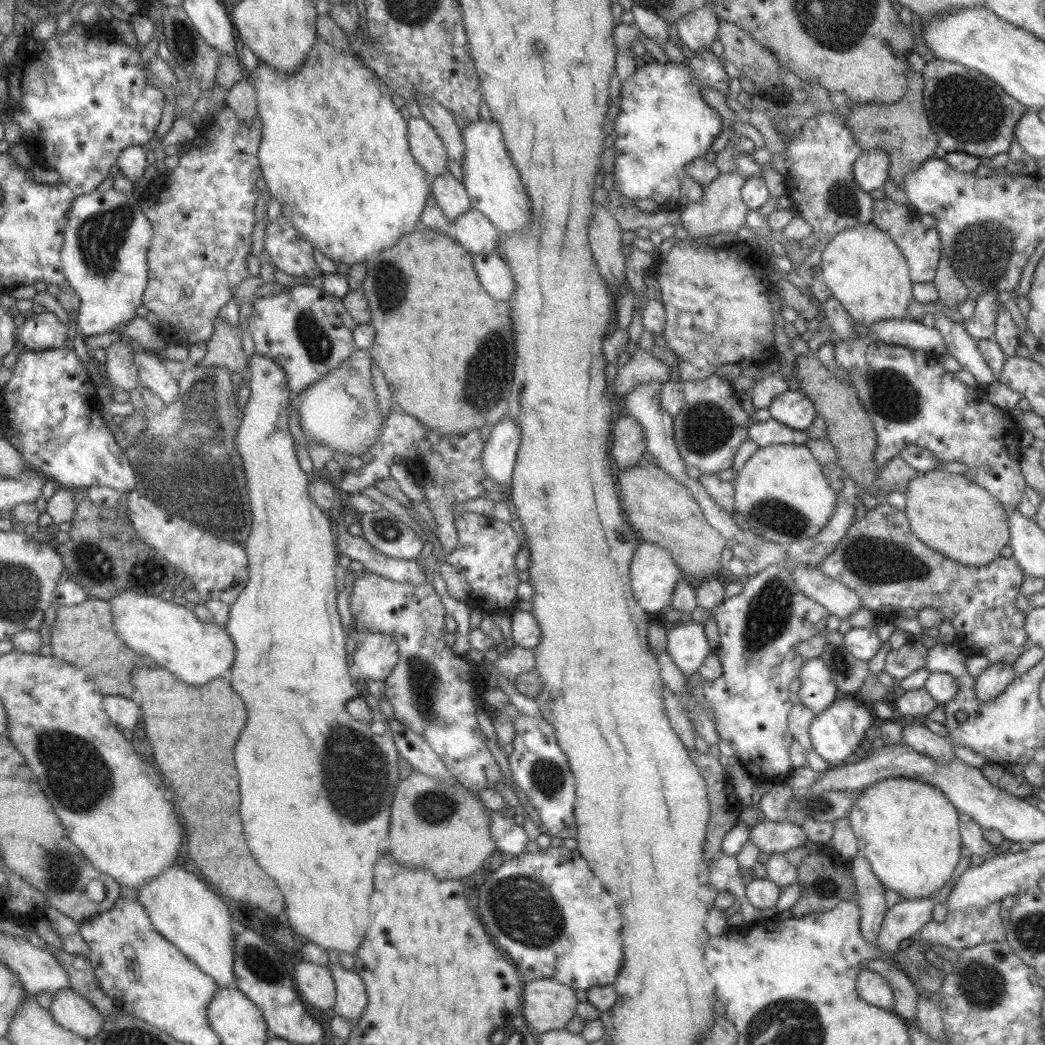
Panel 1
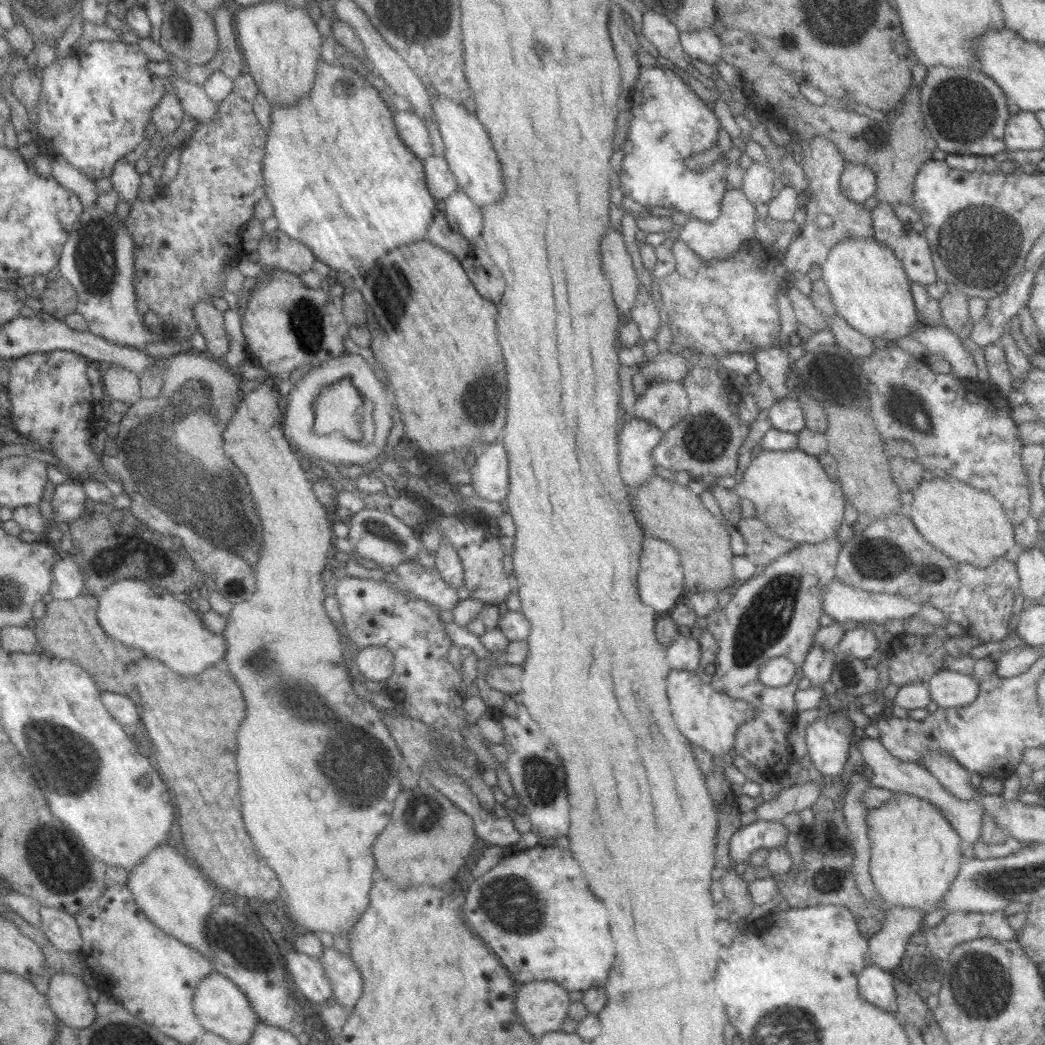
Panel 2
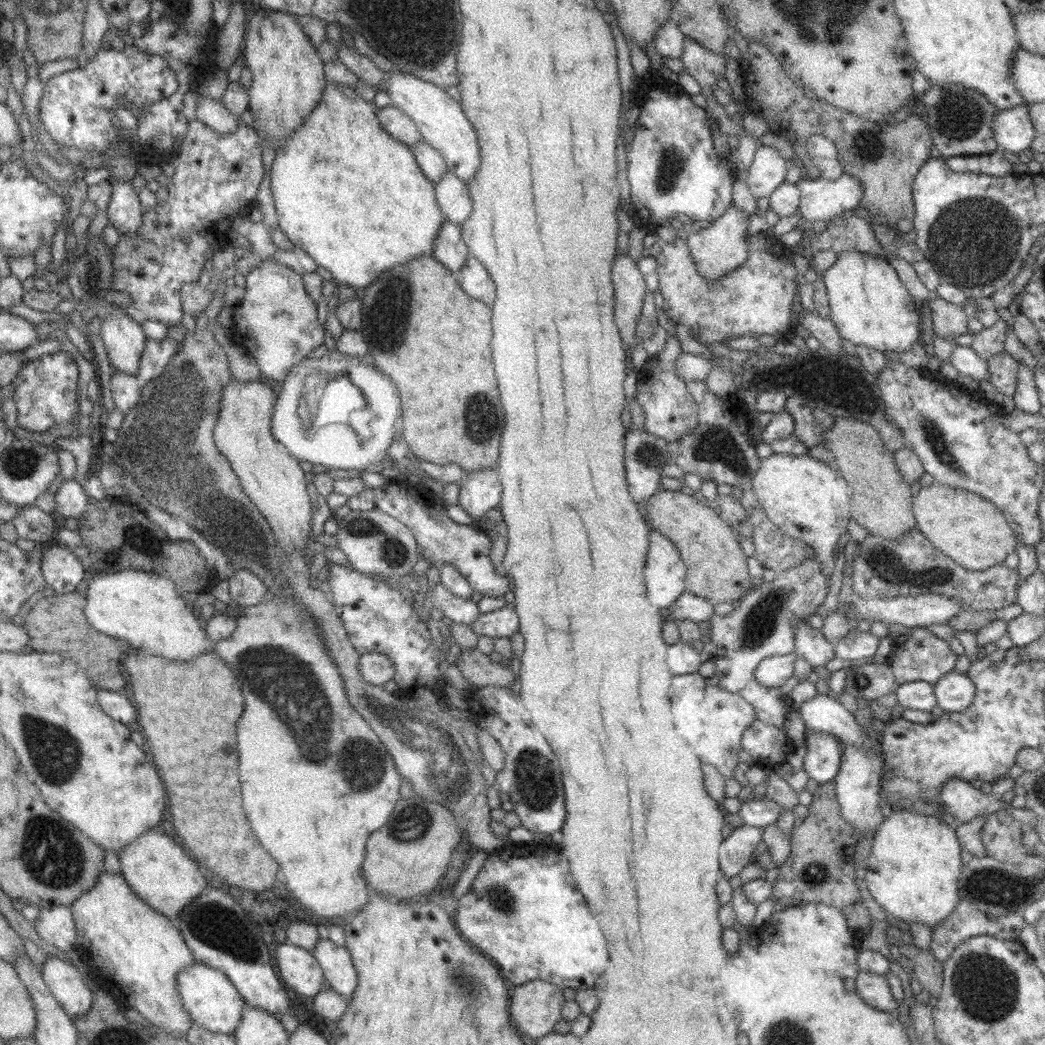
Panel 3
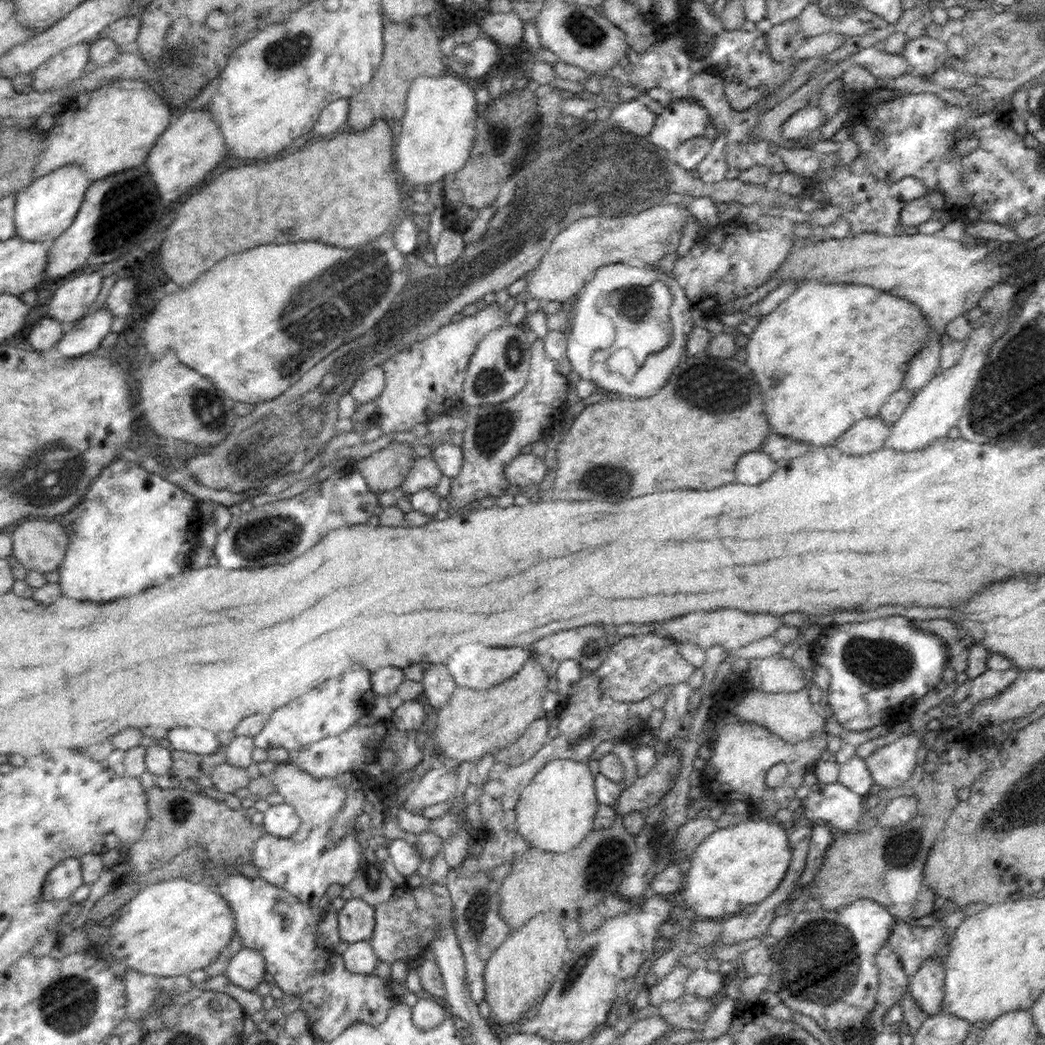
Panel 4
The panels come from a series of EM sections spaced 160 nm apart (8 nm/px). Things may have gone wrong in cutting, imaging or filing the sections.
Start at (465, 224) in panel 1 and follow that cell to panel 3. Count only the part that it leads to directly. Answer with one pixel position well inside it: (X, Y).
(452, 196)

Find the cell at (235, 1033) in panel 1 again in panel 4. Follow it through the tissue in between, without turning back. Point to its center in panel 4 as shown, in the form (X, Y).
(48, 206)

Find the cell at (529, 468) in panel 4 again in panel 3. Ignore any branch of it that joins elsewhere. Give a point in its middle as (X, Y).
(482, 493)

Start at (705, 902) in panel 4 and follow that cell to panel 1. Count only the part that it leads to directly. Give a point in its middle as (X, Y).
(864, 270)

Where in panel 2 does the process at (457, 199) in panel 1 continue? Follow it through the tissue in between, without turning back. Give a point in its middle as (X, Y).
(440, 182)

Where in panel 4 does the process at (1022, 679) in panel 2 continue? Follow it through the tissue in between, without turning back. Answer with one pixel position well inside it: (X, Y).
(270, 920)

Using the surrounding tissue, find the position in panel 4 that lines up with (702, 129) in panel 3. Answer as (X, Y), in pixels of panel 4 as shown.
(920, 693)

